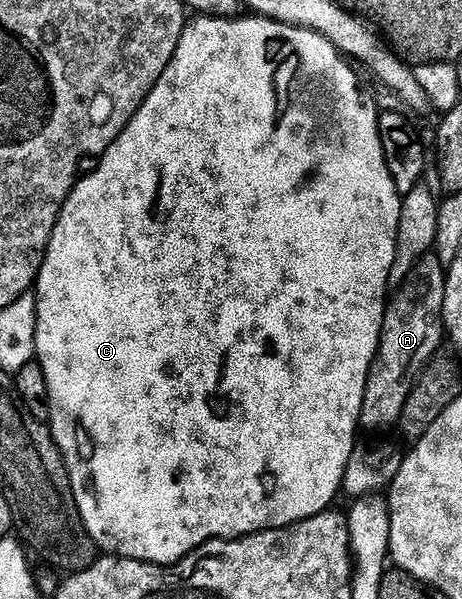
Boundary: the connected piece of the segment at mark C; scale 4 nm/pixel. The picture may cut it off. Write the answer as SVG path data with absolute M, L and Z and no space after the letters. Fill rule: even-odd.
M198 16L198 17L195 17L195 18L194 18L194 19L193 19L193 21L191 21L191 22L190 22L190 23L189 23L189 25L187 25L187 27L186 27L186 31L185 31L185 32L183 32L183 34L182 34L182 35L181 35L181 36L180 36L180 44L179 44L179 45L178 45L178 47L177 47L177 48L176 48L176 56L172 56L172 64L168 64L168 68L164 68L164 76L160 76L160 80L159 80L159 81L158 81L158 83L157 83L157 84L156 84L156 88L152 88L152 92L151 92L151 93L150 93L150 94L149 94L149 95L148 95L148 97L146 97L146 99L145 99L145 100L144 100L144 104L143 104L143 105L142 105L142 107L140 107L140 108L139 108L139 109L138 109L138 111L137 111L137 112L136 112L136 116L135 116L135 117L134 117L134 118L133 118L133 120L132 120L132 121L131 121L131 122L129 122L129 123L128 123L128 124L127 124L127 126L126 126L126 127L125 127L125 128L124 128L124 132L123 132L123 133L122 133L122 134L121 134L121 136L119 136L119 137L118 137L118 138L117 138L117 139L116 139L116 141L114 141L114 143L112 143L112 144L111 144L111 146L110 146L110 147L108 147L108 148L107 148L107 150L106 150L106 152L105 152L105 154L103 154L103 155L101 155L101 157L99 157L99 158L98 158L98 159L97 159L97 162L96 162L96 165L98 165L98 167L96 167L96 168L95 168L95 170L94 170L94 171L92 171L92 172L91 172L91 174L90 174L90 175L88 175L88 176L87 176L87 178L86 178L86 179L84 179L84 180L83 180L83 182L82 182L82 179L81 179L81 181L79 181L79 182L78 182L78 183L77 183L77 185L75 185L75 187L74 187L74 189L73 189L73 190L71 190L71 192L70 192L70 197L69 197L69 198L67 198L67 200L66 200L66 203L65 203L65 204L64 204L64 208L63 208L63 209L62 209L62 214L61 214L61 216L60 216L60 217L59 217L59 218L58 218L58 223L57 223L57 224L56 224L56 228L55 228L55 229L54 229L54 231L53 231L53 232L52 232L52 240L51 240L51 241L50 241L50 243L49 243L49 244L48 244L48 248L47 248L47 249L46 249L46 259L44 259L44 260L43 260L43 261L42 261L42 267L41 267L41 268L40 268L40 272L39 272L39 273L38 273L38 281L37 281L37 283L36 283L36 309L37 309L37 312L38 312L38 315L37 315L37 316L36 316L36 348L35 348L35 349L34 349L34 352L35 352L35 355L36 355L36 361L37 361L37 363L38 363L38 365L40 365L40 366L42 366L42 367L43 367L43 368L44 368L44 380L48 380L48 396L49 396L49 397L50 397L50 425L49 425L49 428L50 428L50 432L51 432L51 434L53 434L53 436L54 436L54 442L55 442L55 444L56 444L56 445L57 445L57 446L58 446L58 447L59 447L59 448L60 448L60 452L61 452L61 453L62 453L62 459L63 459L63 460L65 460L65 461L66 461L66 467L67 467L67 468L68 468L68 476L69 476L69 477L70 477L70 483L71 483L71 484L72 484L72 492L73 492L73 493L74 493L74 495L75 495L75 496L76 496L76 504L77 504L77 505L78 505L78 511L79 511L79 512L80 512L80 516L81 516L81 517L82 517L82 522L83 522L83 523L84 523L84 524L85 524L85 526L86 526L86 531L87 531L87 532L89 532L89 533L90 533L90 539L92 539L92 541L94 541L94 542L95 542L95 544L96 544L96 545L97 545L97 547L98 547L98 549L99 549L99 551L102 551L102 552L105 552L105 553L106 553L106 554L107 554L107 555L110 555L110 556L117 556L117 557L119 557L119 558L131 558L131 559L132 559L132 560L134 560L134 561L136 561L136 562L146 562L146 563L149 563L149 564L150 564L150 565L151 565L151 566L164 566L164 567L167 567L167 568L169 568L169 567L171 567L171 566L173 566L173 565L174 565L174 563L175 563L175 562L180 562L180 561L182 561L182 559L184 559L184 558L189 558L189 556L190 556L190 554L191 554L191 552L193 552L193 551L194 551L194 550L199 550L199 549L200 549L200 548L201 548L201 546L203 546L203 545L204 545L204 543L206 543L206 542L212 542L212 541L215 541L215 540L229 540L229 539L231 539L231 538L244 538L244 537L246 537L246 535L248 535L248 534L258 534L258 533L259 533L259 532L261 532L261 531L262 531L262 530L283 530L283 529L284 529L284 528L285 528L285 527L286 527L286 526L295 526L295 525L296 525L296 523L297 523L297 522L303 522L303 521L304 521L304 520L308 520L308 519L309 519L309 518L311 518L311 517L312 517L312 516L316 516L316 515L317 515L317 514L323 514L323 512L325 512L325 511L326 511L326 510L329 510L329 509L331 509L331 507L333 507L333 506L334 506L334 505L335 505L335 503L334 503L334 497L336 497L336 496L338 496L338 497L339 497L339 494L340 494L340 491L341 491L341 490L342 490L342 478L343 478L343 477L344 477L344 476L345 476L345 472L346 472L346 467L347 467L347 466L348 466L348 464L349 464L349 460L350 460L350 458L353 458L353 457L355 457L355 454L356 454L356 450L354 450L354 437L356 437L356 436L357 436L357 437L359 437L359 434L360 434L360 427L359 427L359 425L358 425L358 417L359 417L359 416L360 416L360 408L361 408L361 407L362 407L362 405L363 405L363 404L364 404L364 388L365 388L365 387L366 387L366 381L367 381L367 380L368 380L368 372L369 372L369 371L370 371L370 369L371 369L371 368L372 368L372 364L373 364L373 363L374 363L374 357L376 357L376 356L377 356L377 354L378 354L378 342L379 342L379 340L380 340L380 339L381 339L381 338L382 338L382 323L383 323L383 322L385 322L385 320L386 320L386 312L387 312L387 309L388 309L388 298L387 298L387 302L386 302L386 285L388 285L388 284L389 284L389 282L390 282L390 274L391 274L391 275L393 275L393 274L394 274L394 273L395 273L395 268L394 268L394 261L395 261L395 260L396 260L396 236L397 236L397 235L398 235L398 225L399 225L399 224L400 224L400 212L401 212L401 211L402 211L402 200L403 200L403 195L400 195L400 194L398 194L398 193L397 193L397 192L396 192L396 184L392 184L392 176L391 176L391 175L390 175L390 173L389 173L389 172L388 172L388 164L387 164L387 163L386 163L386 161L385 161L385 160L384 160L384 148L383 148L383 147L382 147L382 145L381 145L381 144L380 144L380 132L379 132L379 131L378 131L378 120L379 120L379 117L380 117L380 110L377 110L377 108L376 108L376 107L374 107L374 106L373 106L373 104L372 104L372 103L370 103L370 102L366 102L366 98L365 98L365 96L364 96L364 95L362 95L362 94L361 94L361 92L360 92L360 91L358 91L358 78L357 78L357 76L356 76L356 75L354 75L354 70L353 70L353 68L354 68L354 69L355 69L355 67L354 67L354 66L353 66L353 65L351 65L351 63L350 63L350 62L349 62L349 61L347 61L347 59L346 59L346 58L345 58L345 57L343 57L343 55L341 55L341 54L339 54L339 52L338 52L338 49L336 49L336 47L334 47L334 46L333 46L333 45L332 45L332 43L330 43L330 41L328 41L328 40L327 40L327 39L326 39L326 38L325 38L325 37L324 37L324 36L320 36L320 35L319 35L319 34L317 34L317 33L316 33L316 31L315 31L315 30L304 30L304 29L302 29L302 27L300 27L300 26L290 26L290 25L288 25L288 24L287 24L287 22L275 22L275 21L274 21L274 19L273 19L273 18L263 18L263 17L261 17L261 16L249 16L249 17L250 17L250 18L242 18L242 17L243 17L243 16L235 16L235 17L233 17L233 18L207 18L207 17L205 17L205 16Z

